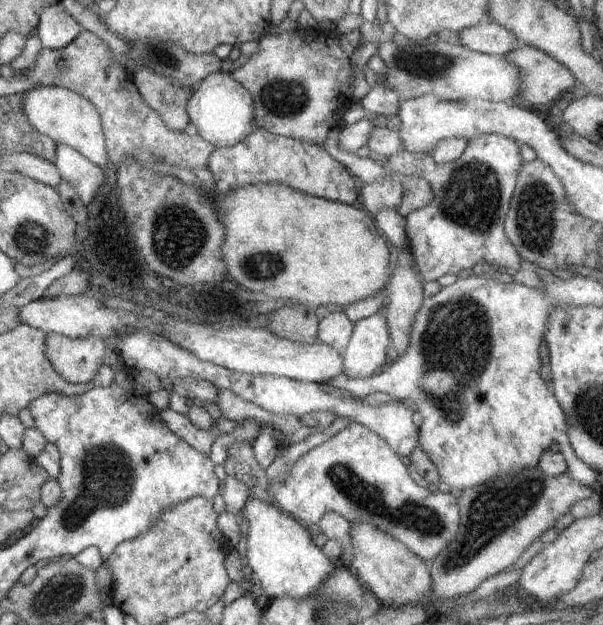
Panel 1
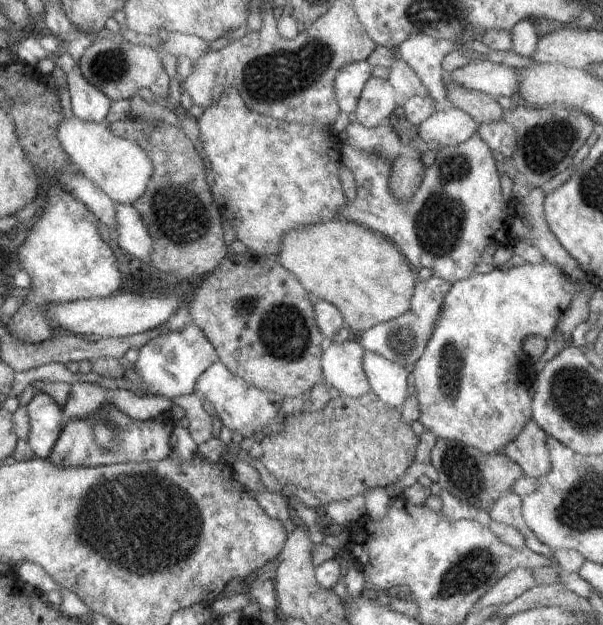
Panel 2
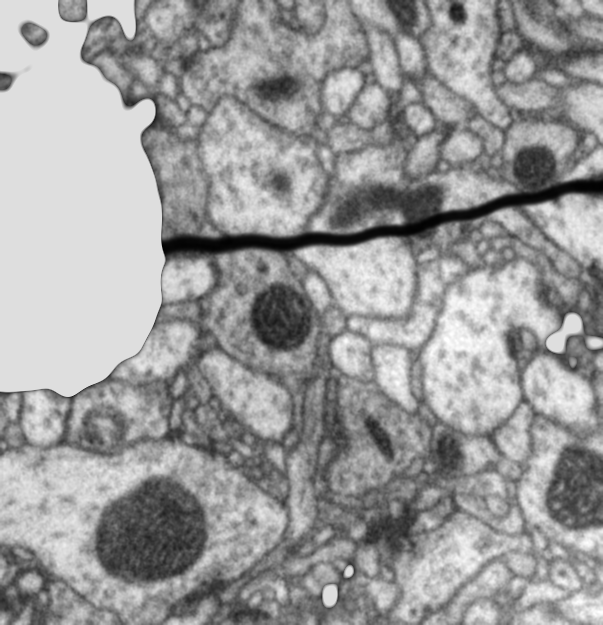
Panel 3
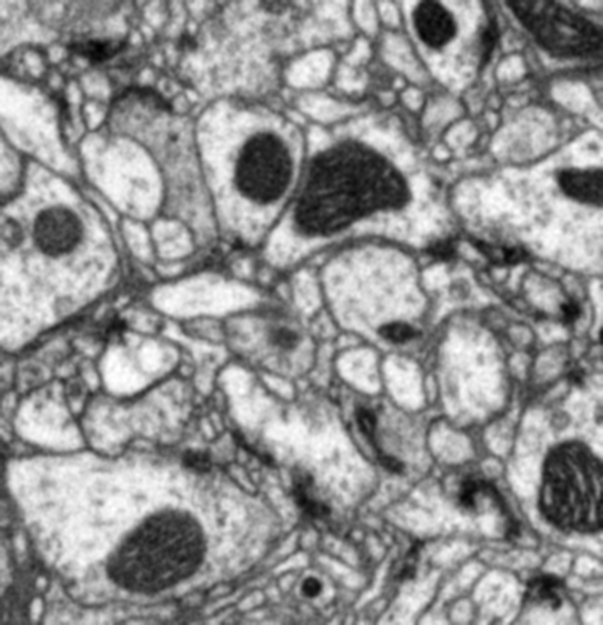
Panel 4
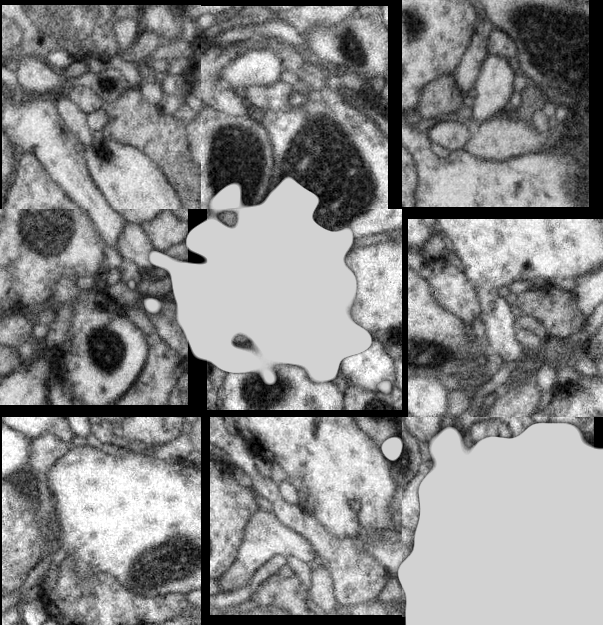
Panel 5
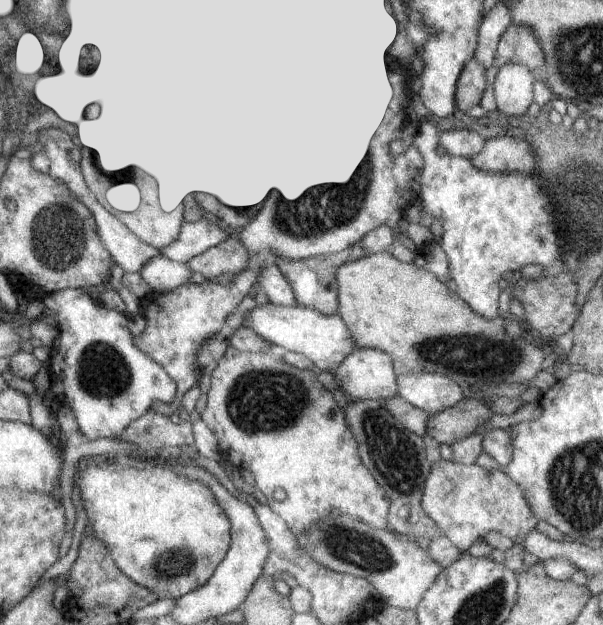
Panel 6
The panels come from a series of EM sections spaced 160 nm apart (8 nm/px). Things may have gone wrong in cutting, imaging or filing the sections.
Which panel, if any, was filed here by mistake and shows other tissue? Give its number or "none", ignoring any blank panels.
none

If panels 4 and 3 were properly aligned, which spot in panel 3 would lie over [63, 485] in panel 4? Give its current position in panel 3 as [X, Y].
[62, 477]

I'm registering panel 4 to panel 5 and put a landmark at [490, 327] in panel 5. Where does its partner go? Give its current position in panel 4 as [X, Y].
[484, 317]

